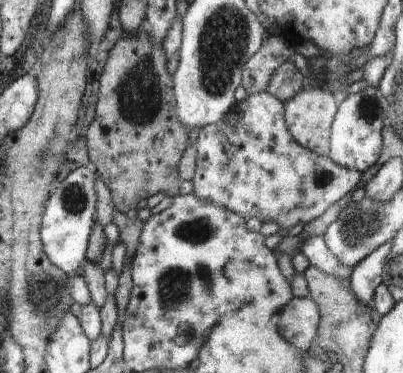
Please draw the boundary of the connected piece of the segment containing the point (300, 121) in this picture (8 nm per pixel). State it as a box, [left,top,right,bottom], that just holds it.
[284,85,337,157]

